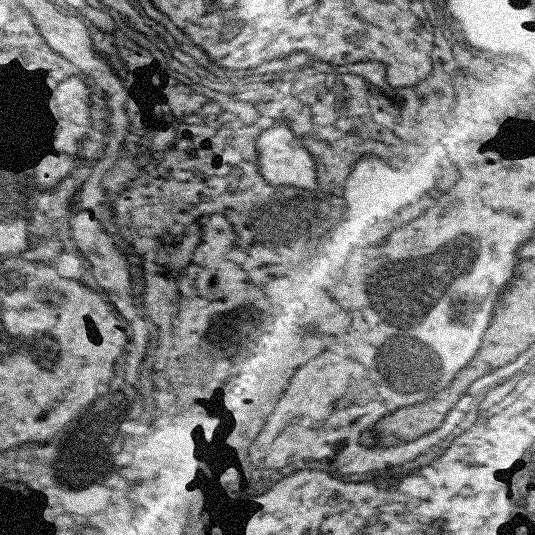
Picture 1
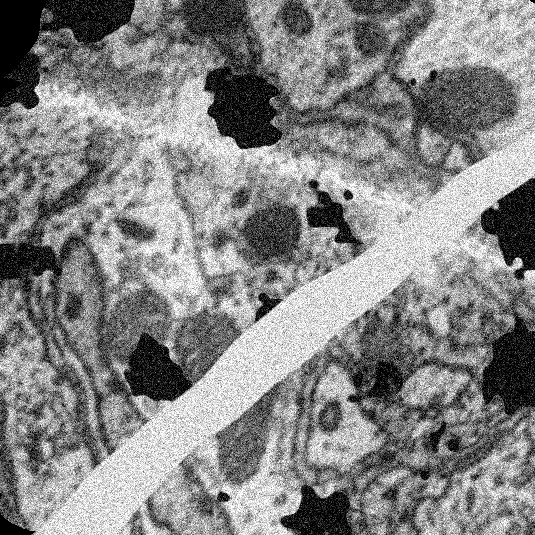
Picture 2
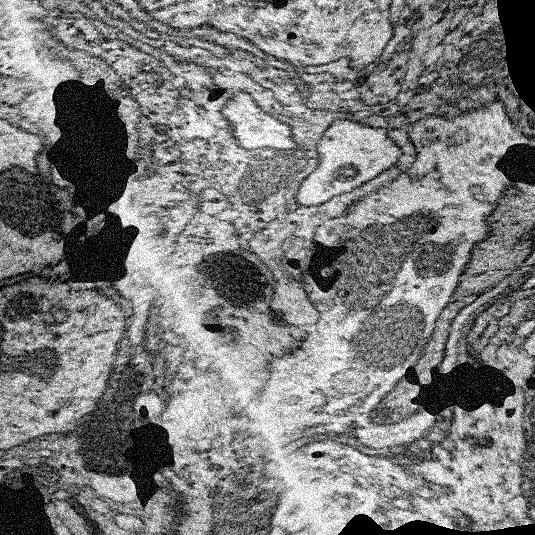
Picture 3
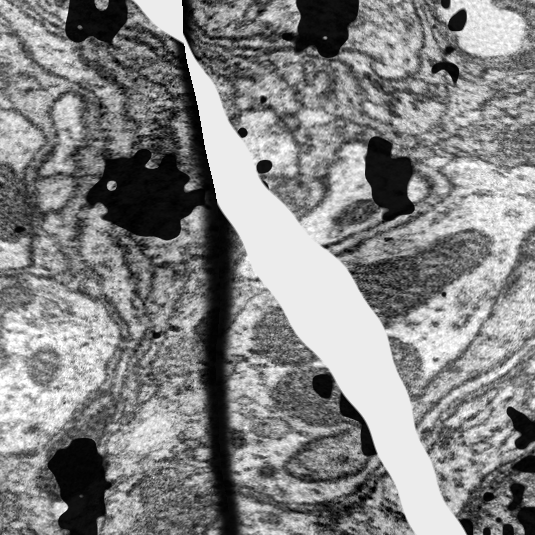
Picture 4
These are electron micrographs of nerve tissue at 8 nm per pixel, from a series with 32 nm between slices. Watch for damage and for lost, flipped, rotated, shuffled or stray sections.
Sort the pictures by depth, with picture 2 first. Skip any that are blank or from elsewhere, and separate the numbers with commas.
2, 4, 1, 3

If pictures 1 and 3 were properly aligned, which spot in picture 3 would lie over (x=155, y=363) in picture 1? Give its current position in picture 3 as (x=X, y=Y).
(x=155, y=323)

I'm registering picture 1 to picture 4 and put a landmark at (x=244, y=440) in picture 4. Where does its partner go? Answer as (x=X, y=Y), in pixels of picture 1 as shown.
(x=336, y=406)

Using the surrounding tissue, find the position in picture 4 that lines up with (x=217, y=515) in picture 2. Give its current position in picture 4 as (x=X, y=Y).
(x=528, y=241)

